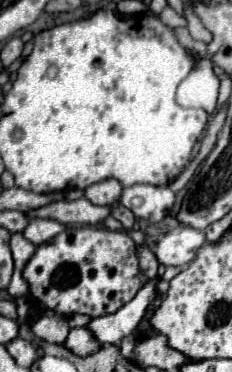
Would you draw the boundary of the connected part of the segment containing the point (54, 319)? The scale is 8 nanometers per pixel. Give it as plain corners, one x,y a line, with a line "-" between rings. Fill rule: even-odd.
53,315
41,317
36,323
32,324
32,332
50,344
64,344
70,327
68,319
64,316

